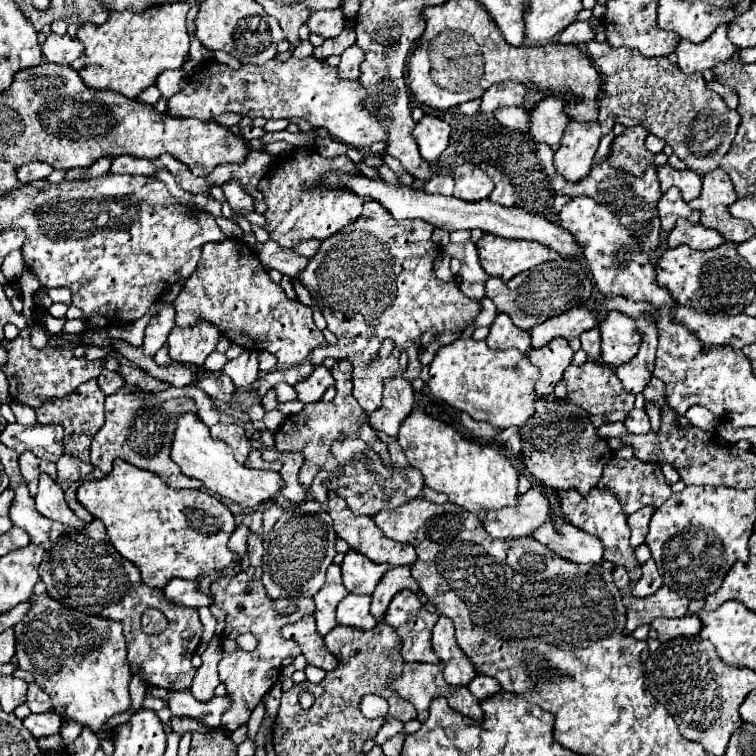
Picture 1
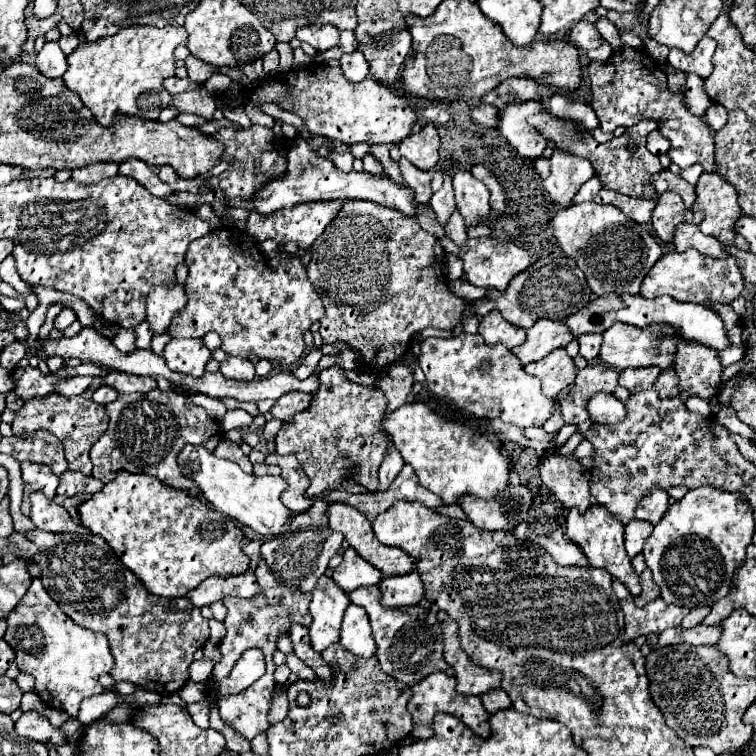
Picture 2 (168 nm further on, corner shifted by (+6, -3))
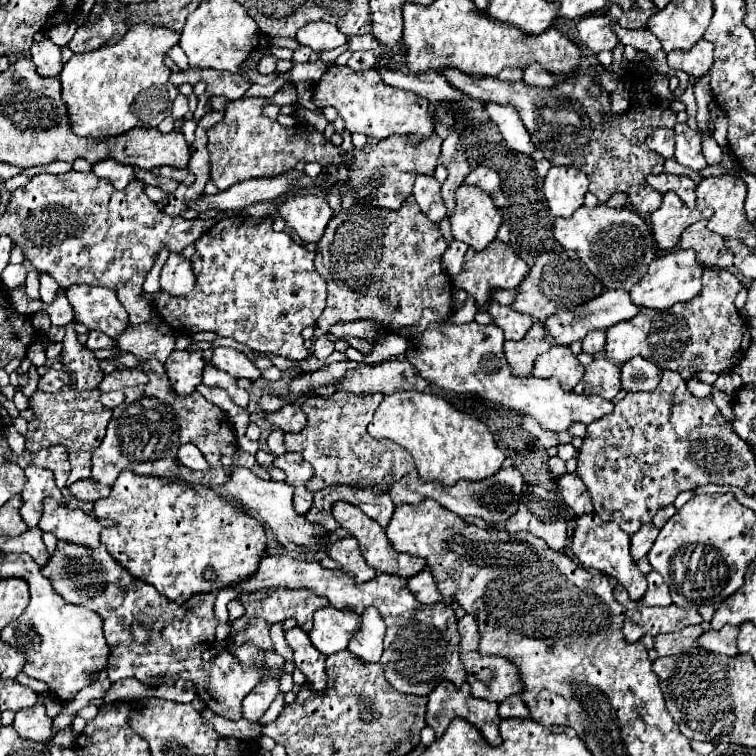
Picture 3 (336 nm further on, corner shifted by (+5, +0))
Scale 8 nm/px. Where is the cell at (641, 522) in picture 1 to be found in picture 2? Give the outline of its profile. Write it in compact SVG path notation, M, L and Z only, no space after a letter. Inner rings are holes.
M632 519L632 521L626 525L626 535L624 535L626 553L628 553L630 557L638 555L638 553L642 551L642 545L644 545L646 537L648 537L650 533L652 533L652 523Z

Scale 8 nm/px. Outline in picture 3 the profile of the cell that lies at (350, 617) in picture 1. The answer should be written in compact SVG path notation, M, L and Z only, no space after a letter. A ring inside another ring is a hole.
M367 608L361 616L361 630L349 642L349 650L359 656L363 662L379 662L383 654L383 638L385 638L385 622L375 608Z

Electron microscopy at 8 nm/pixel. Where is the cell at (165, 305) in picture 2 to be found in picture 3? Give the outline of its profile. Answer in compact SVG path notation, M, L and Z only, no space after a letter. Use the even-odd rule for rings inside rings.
M169 254L169 260L161 270L161 290L173 296L183 296L189 294L193 286L195 274L191 260L187 260L183 254Z

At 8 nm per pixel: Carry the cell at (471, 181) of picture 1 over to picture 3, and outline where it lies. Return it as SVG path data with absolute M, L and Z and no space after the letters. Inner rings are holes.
M459 186L455 192L455 208L449 214L455 240L465 242L473 250L485 250L497 236L503 223L493 200L479 188Z

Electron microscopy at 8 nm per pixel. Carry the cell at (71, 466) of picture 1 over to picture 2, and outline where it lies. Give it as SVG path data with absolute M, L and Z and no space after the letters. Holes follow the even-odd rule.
M64 471L60 475L60 487L58 487L58 495L64 497L72 497L76 493L98 493L104 487L102 481L94 479L92 475L84 475L80 471Z

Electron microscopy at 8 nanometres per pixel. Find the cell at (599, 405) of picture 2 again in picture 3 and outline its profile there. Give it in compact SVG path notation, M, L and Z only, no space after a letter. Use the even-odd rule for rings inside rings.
M431 322L419 336L409 338L405 356L431 384L459 394L477 394L505 408L519 410L527 416L533 416L545 430L551 432L569 430L575 422L583 422L587 426L593 420L599 420L601 416L613 412L611 400L593 394L587 396L567 392L561 388L557 378L515 378L509 372L509 364L503 352L503 330L497 324L483 326L477 322Z

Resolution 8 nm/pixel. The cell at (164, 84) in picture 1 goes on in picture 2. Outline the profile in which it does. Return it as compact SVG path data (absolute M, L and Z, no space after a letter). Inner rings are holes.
M168 77L168 79L164 79L164 89L170 95L184 93L184 91L192 91L196 87L198 87L198 83L192 83L188 77L184 77L184 79L180 79L180 77Z

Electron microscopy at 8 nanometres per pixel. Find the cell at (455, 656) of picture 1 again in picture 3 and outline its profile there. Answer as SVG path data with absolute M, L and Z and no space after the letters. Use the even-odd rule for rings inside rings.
M465 614L459 620L459 634L461 634L461 662L465 664L465 670L469 674L467 682L471 686L473 696L489 700L489 702L503 702L513 694L521 694L523 690L523 682L521 682L521 674L519 668L505 656L481 656L479 654L479 628L477 628L477 620L473 614Z

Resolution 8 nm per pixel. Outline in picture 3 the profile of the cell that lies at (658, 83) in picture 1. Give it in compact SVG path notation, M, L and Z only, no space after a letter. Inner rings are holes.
M687 124L675 126L675 160L691 170L703 170L707 166L701 152L701 134L693 132Z

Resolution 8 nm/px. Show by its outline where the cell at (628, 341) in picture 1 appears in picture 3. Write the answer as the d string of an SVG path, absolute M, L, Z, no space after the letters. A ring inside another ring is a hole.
M705 268L703 290L695 298L667 310L641 308L635 318L607 328L605 356L615 364L641 356L661 370L679 370L685 380L701 370L715 374L731 370L745 356L751 340L747 320L733 304L739 288L741 280L729 270Z

